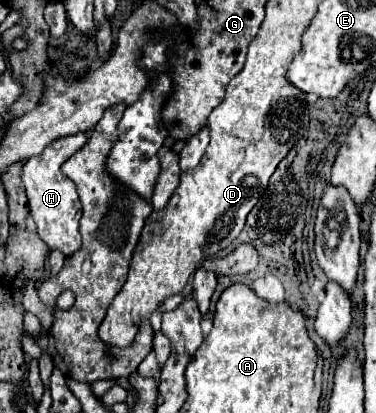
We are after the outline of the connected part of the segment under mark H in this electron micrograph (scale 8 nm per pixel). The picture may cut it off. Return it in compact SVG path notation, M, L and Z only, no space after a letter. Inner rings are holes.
M75 133L71 137L61 137L53 141L41 155L31 157L23 165L23 183L29 197L29 209L37 223L39 237L49 245L49 249L59 249L67 257L73 255L81 247L81 233L79 233L79 219L81 219L81 203L77 195L75 183L61 173L61 165L87 141L87 133Z

